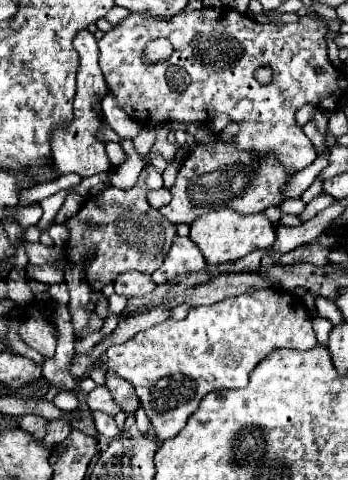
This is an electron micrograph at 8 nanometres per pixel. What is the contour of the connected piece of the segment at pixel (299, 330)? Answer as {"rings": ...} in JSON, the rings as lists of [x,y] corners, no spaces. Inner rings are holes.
{"rings":[[[259,288],[259,290],[249,290],[247,294],[239,294],[239,296],[235,296],[235,298],[225,298],[225,300],[221,300],[221,302],[217,302],[217,304],[211,304],[211,306],[195,306],[195,308],[189,310],[187,318],[183,318],[183,320],[165,320],[165,322],[161,322],[161,324],[157,324],[157,326],[153,326],[153,328],[147,328],[147,330],[143,330],[143,332],[137,332],[137,334],[135,334],[133,338],[129,338],[125,344],[115,344],[115,346],[111,346],[111,348],[106,351],[107,372],[115,372],[115,374],[119,374],[121,378],[129,380],[129,382],[135,386],[135,392],[137,392],[137,396],[139,396],[139,400],[141,400],[141,404],[143,404],[143,408],[145,408],[145,412],[147,412],[147,416],[149,416],[149,420],[151,420],[151,424],[153,424],[153,428],[155,428],[155,436],[157,436],[159,440],[169,440],[169,438],[173,438],[173,436],[177,436],[177,434],[181,432],[181,428],[185,426],[187,418],[197,410],[201,398],[203,398],[207,392],[219,390],[219,388],[245,388],[245,386],[247,386],[247,376],[249,376],[249,372],[251,372],[269,352],[273,352],[275,348],[309,350],[309,348],[315,346],[315,344],[317,344],[317,338],[315,338],[315,332],[313,332],[313,328],[311,328],[311,316],[309,316],[309,312],[307,312],[307,308],[305,308],[305,302],[303,302],[301,298],[297,298],[295,294],[287,292],[287,290],[279,290],[279,288]]]}

